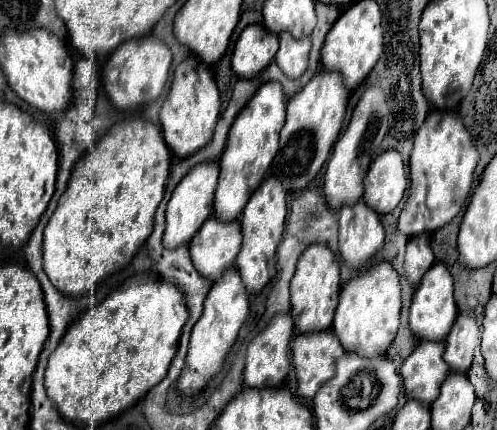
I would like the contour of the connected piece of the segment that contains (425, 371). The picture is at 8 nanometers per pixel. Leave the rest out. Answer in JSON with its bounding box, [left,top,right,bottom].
[400,340,450,404]

